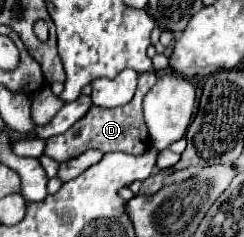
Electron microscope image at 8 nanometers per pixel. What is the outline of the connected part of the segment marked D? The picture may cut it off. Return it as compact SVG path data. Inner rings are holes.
M153 71L141 73L139 85L137 85L137 91L135 91L135 97L131 99L131 103L127 103L123 107L115 107L115 109L91 107L87 111L87 115L81 117L77 123L73 123L73 127L69 127L65 133L47 139L45 155L61 163L61 161L79 157L87 149L99 149L103 153L123 151L123 153L131 153L131 155L145 153L149 149L149 133L147 133L147 125L143 125L143 97L155 85L155 81L157 81L157 75ZM143 141L145 141L145 145L143 145Z

